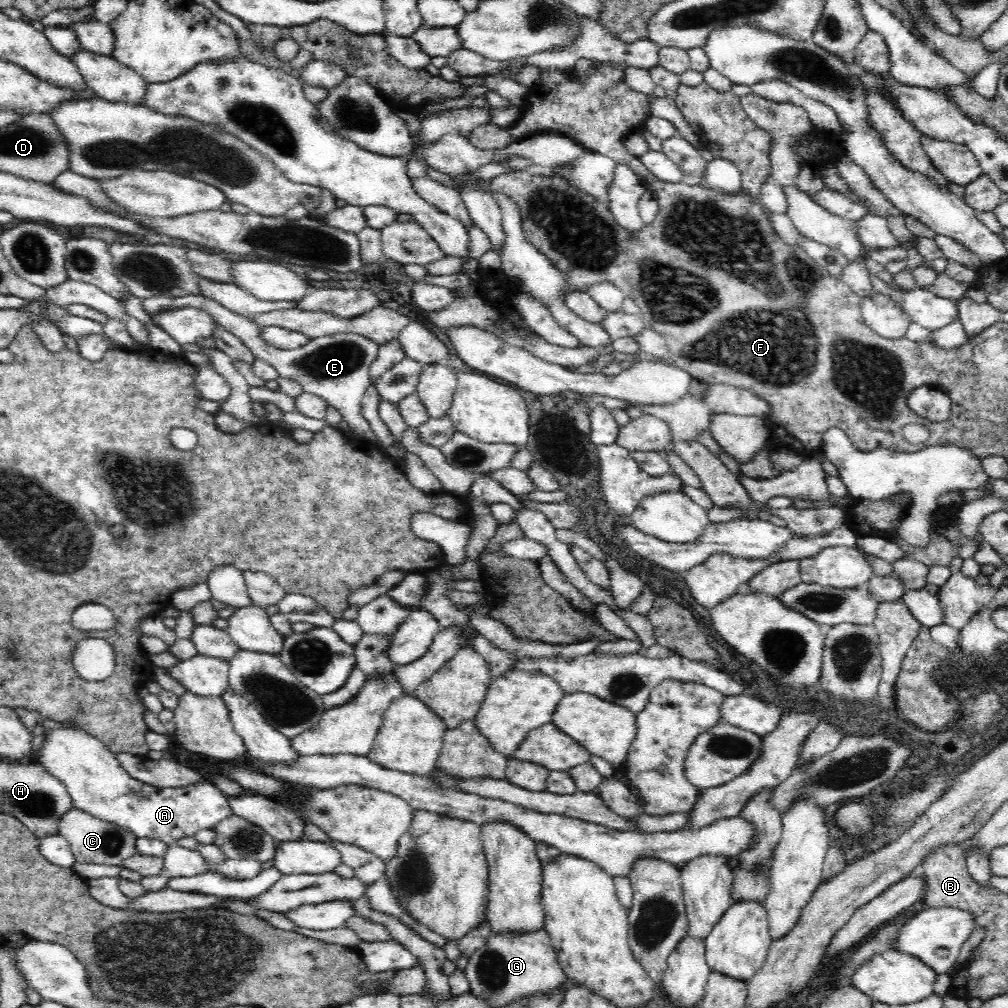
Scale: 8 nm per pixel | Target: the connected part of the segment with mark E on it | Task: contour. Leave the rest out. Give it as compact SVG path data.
M192 294L188 296L152 296L152 298L142 299L142 306L150 315L162 314L166 310L176 310L176 308L199 308L209 312L212 317L224 327L226 331L238 337L240 341L254 353L255 357L272 365L279 376L290 378L302 385L304 392L314 394L326 401L330 406L339 410L351 428L351 437L366 440L369 443L376 443L376 435L371 431L369 422L365 420L361 413L361 401L368 388L373 385L373 378L370 374L370 366L379 355L380 345L376 342L353 333L334 334L333 336L310 339L306 346L294 350L279 350L268 345L260 337L259 324L246 319L241 314L236 314L228 308L224 308L218 302L206 298L202 294Z

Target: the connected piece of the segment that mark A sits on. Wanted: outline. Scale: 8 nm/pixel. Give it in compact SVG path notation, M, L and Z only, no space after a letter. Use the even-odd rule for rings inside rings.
M60 726L60 728L46 728L44 734L47 739L34 762L40 763L48 773L59 778L66 785L72 798L73 809L122 826L138 838L158 839L170 847L176 845L182 838L194 837L202 830L214 829L220 821L234 815L226 795L215 784L206 780L200 784L180 788L158 788L130 776L120 765L118 757L103 742L84 730Z

